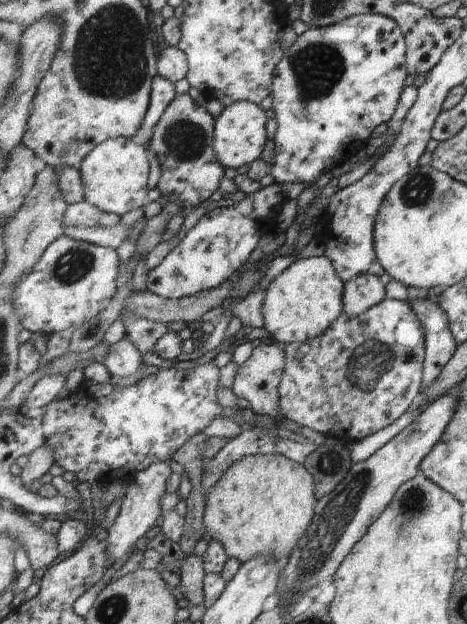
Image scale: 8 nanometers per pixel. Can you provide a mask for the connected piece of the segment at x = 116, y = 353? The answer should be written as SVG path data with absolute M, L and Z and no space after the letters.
M122 338L119 342L109 346L104 364L112 377L122 378L141 371L143 366L142 352L129 338Z

